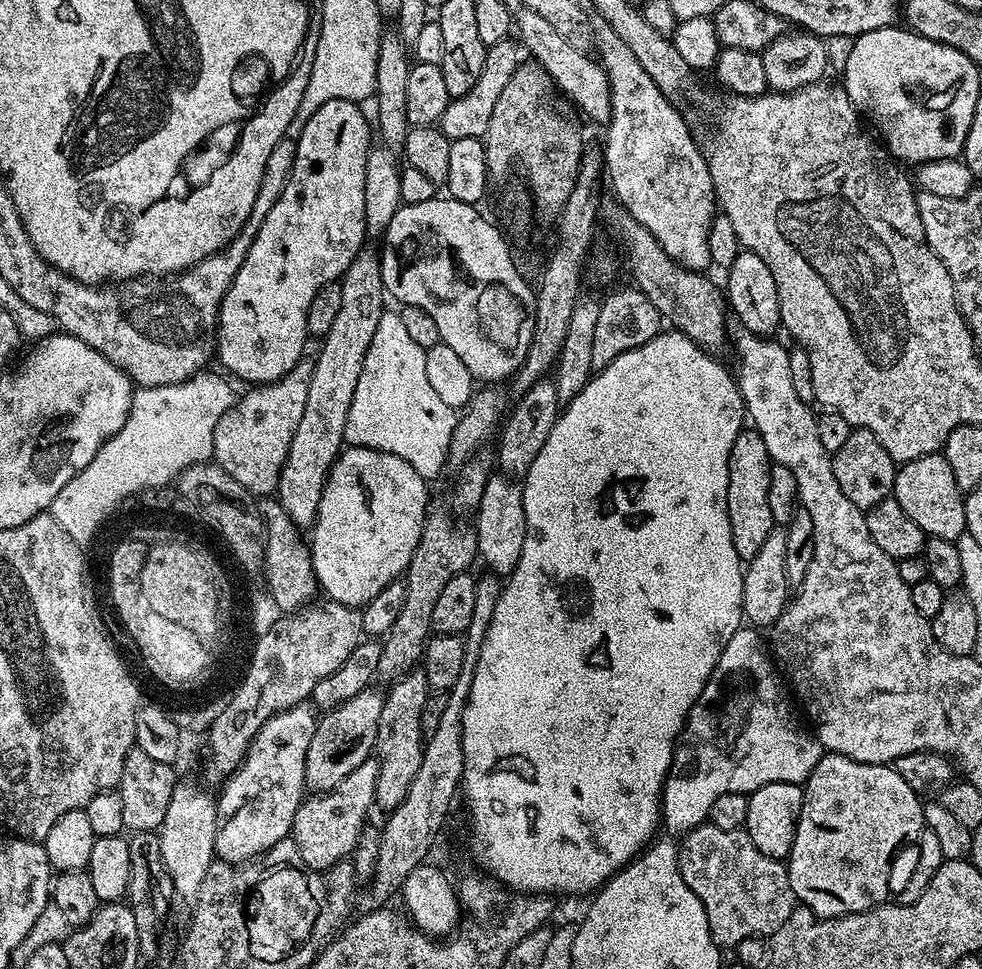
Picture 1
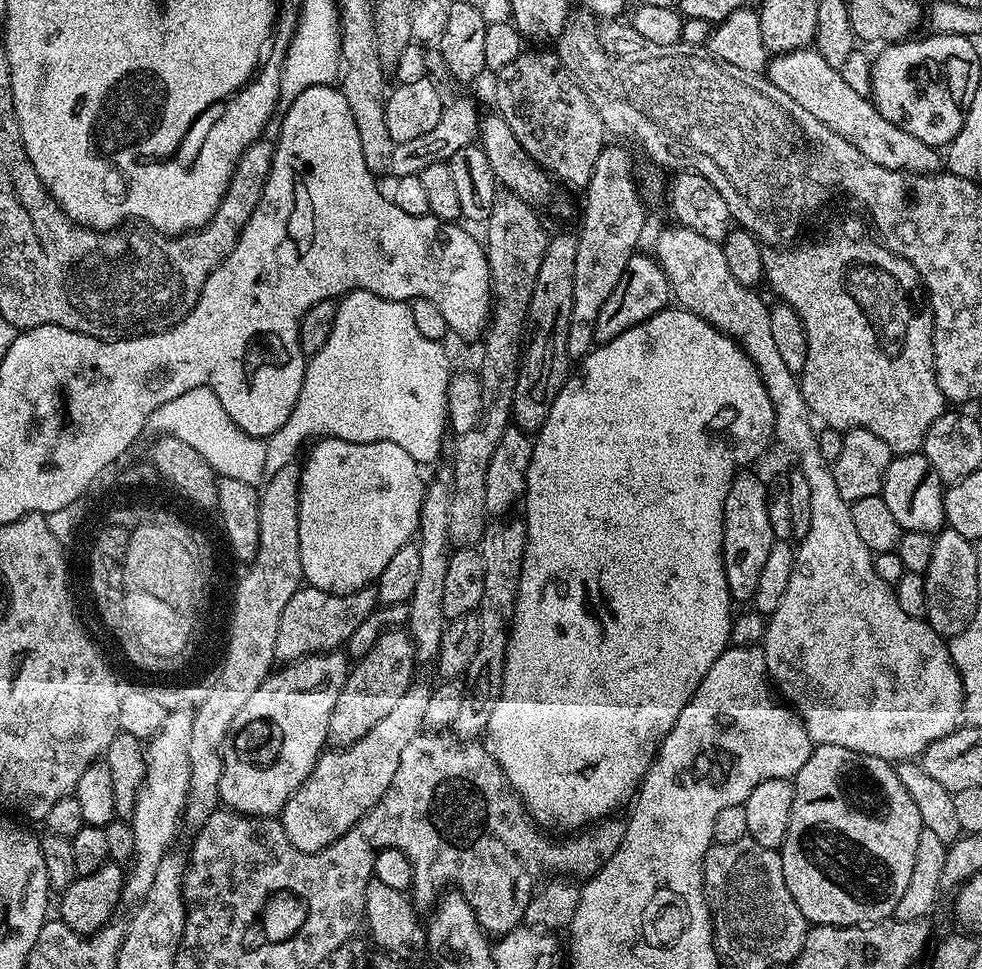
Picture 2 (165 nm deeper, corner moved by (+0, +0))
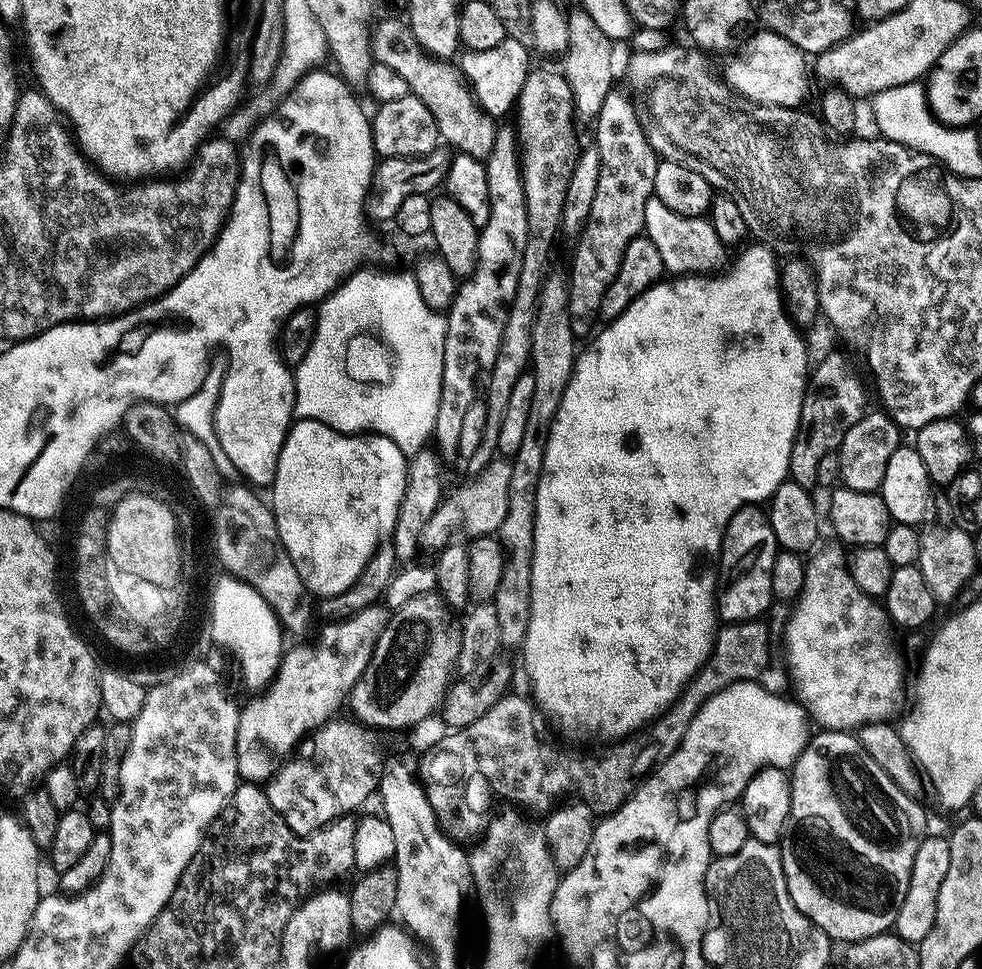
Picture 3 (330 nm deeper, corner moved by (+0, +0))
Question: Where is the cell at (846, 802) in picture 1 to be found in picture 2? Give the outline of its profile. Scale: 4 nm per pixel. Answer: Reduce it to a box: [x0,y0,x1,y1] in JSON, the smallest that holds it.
[778,745,923,928]

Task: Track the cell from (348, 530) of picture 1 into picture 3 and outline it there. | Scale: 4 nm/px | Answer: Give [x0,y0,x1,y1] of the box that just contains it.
[270,420,409,598]

